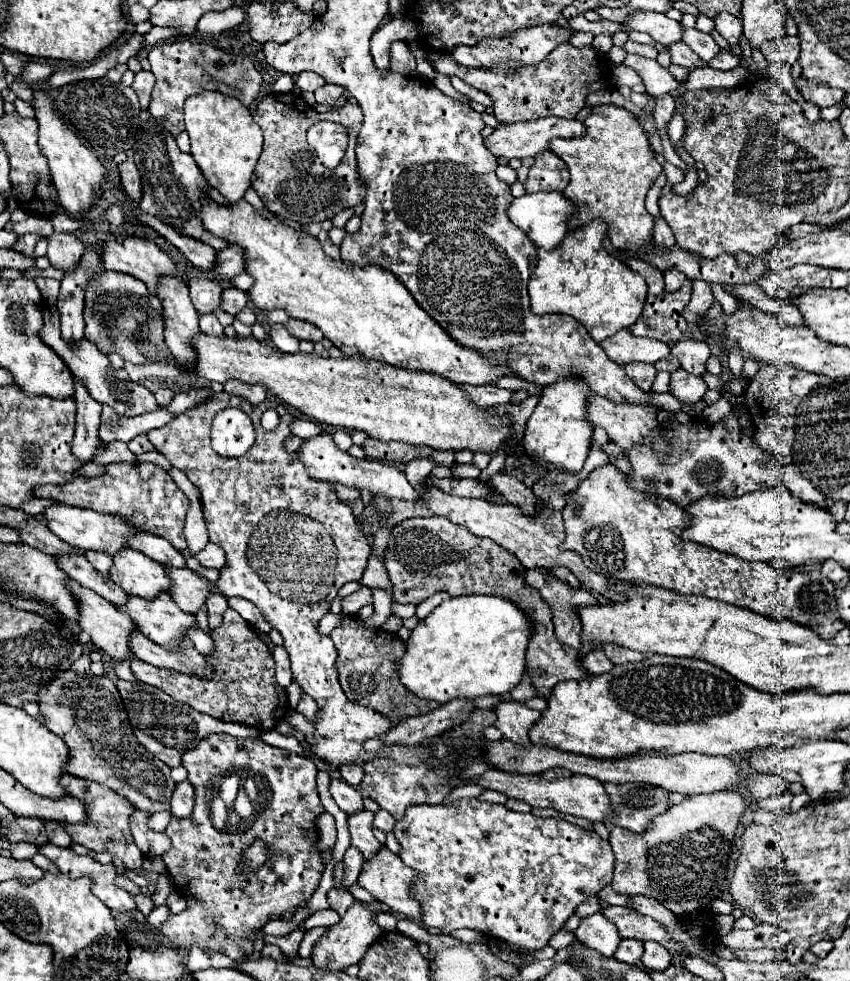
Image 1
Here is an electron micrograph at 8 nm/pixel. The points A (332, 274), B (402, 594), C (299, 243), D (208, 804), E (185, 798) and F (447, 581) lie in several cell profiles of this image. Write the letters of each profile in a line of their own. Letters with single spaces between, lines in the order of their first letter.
A C
B F
D
E

